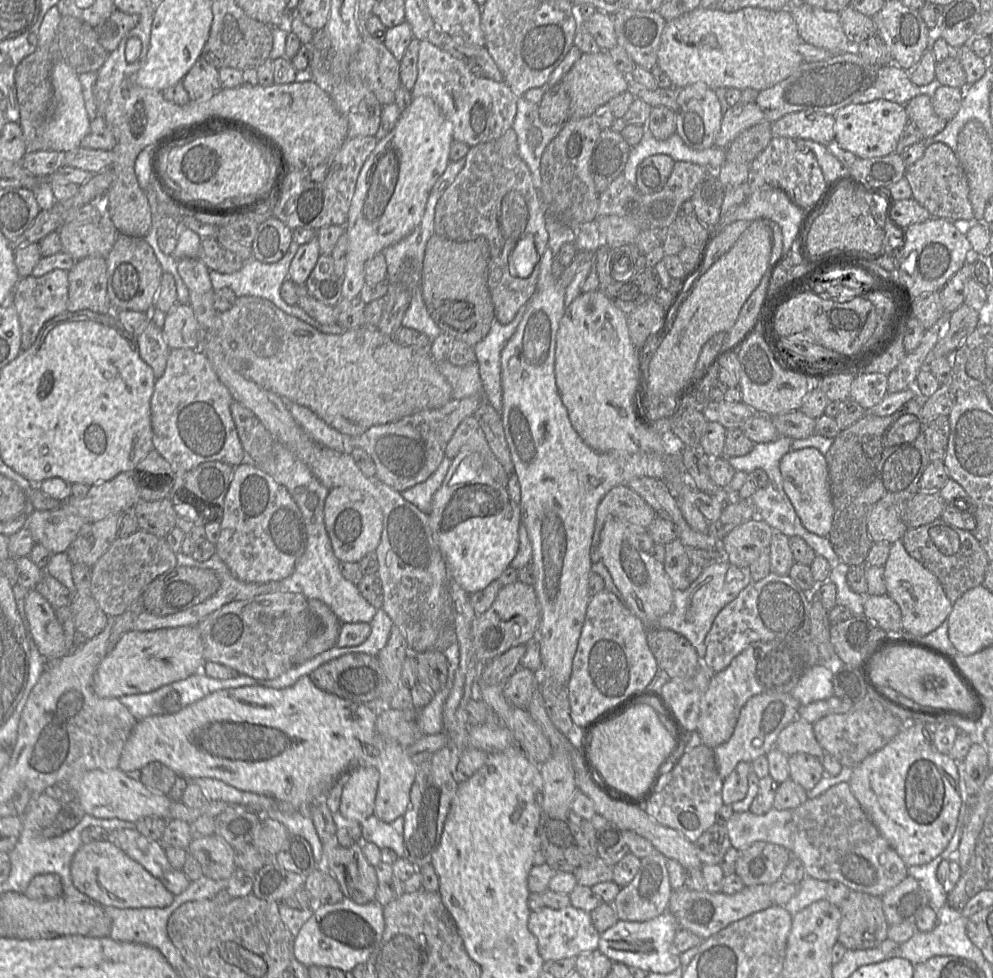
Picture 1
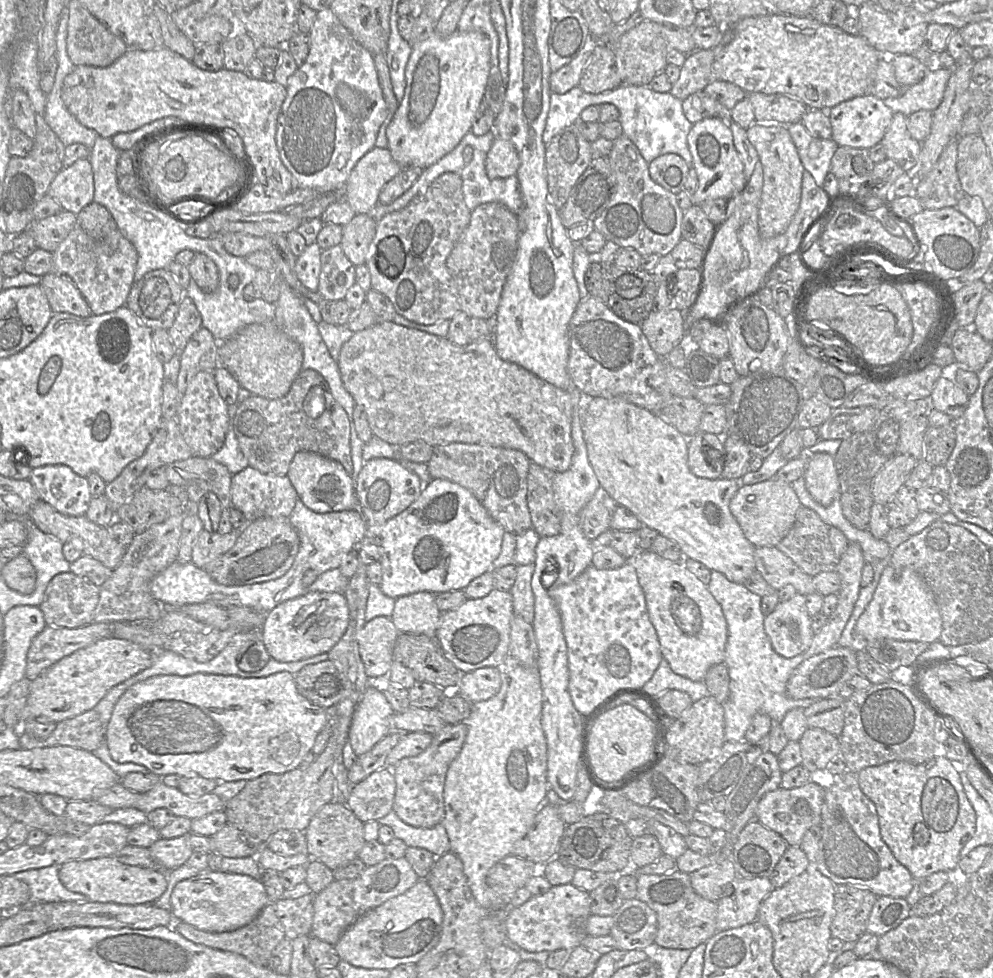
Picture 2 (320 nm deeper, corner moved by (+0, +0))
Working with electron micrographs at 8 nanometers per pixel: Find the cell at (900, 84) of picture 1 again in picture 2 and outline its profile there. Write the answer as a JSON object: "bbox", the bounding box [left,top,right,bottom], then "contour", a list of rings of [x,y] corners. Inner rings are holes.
{"bbox":[883,69,952,116],"contour":[[[928,69],[925,76],[915,85],[905,89],[898,97],[883,100],[894,113],[909,116],[919,110],[934,111],[941,103],[952,69]]]}

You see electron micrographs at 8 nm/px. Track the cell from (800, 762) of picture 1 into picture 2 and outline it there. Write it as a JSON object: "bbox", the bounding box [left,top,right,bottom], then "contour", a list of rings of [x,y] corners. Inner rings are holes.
{"bbox":[799,728,840,773],"contour":[[[808,728],[799,740],[801,748],[802,762],[810,773],[817,770],[825,770],[831,760],[840,755],[839,738],[820,728]]]}

